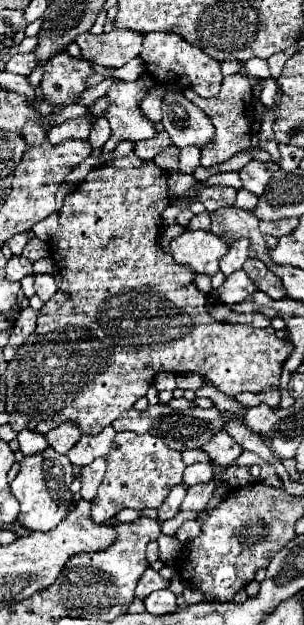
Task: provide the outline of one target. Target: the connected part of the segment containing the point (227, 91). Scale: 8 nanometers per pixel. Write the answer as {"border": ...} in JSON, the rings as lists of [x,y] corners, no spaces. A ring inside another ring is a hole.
{"border":[[[235,74],[235,76],[223,78],[221,92],[215,98],[209,98],[209,100],[201,98],[191,88],[185,88],[183,96],[187,96],[195,106],[199,106],[211,118],[211,122],[215,126],[215,132],[217,132],[215,140],[211,142],[211,146],[207,144],[207,146],[201,148],[201,166],[203,168],[217,166],[217,164],[233,158],[235,154],[253,148],[253,144],[251,144],[251,128],[249,126],[251,126],[251,118],[255,114],[255,98],[253,98],[251,84],[249,84],[247,76]]]}

